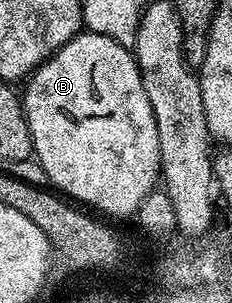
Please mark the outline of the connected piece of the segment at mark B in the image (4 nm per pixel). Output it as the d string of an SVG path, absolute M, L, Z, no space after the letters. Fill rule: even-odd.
M88 32L76 34L70 42L63 44L63 48L55 50L42 66L38 66L24 86L23 105L33 152L36 161L47 172L50 183L62 195L78 198L73 200L86 202L81 203L86 207L94 206L89 207L94 211L102 210L97 211L102 215L114 214L117 218L136 215L143 200L158 185L161 156L155 112L151 112L151 100L147 100L147 88L143 88L141 69L137 67L132 49L119 44L111 36Z

